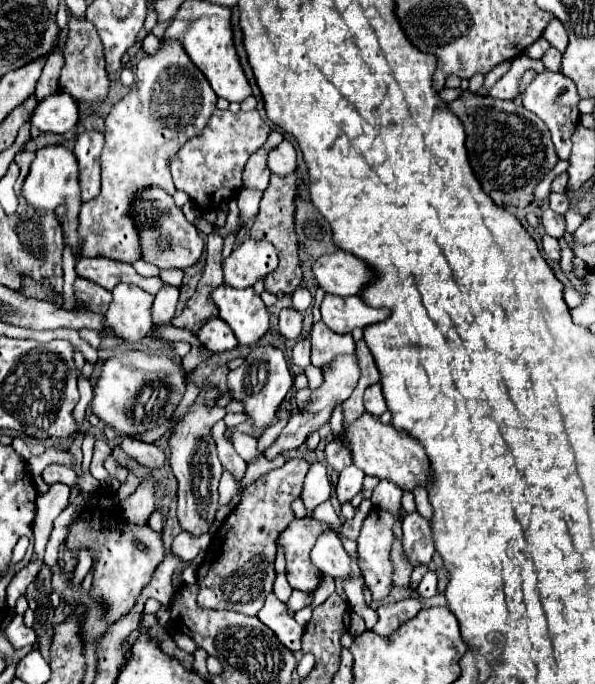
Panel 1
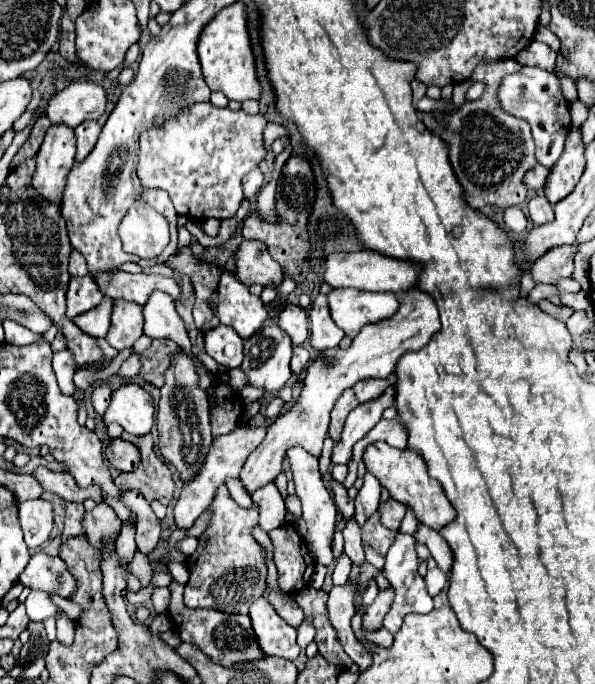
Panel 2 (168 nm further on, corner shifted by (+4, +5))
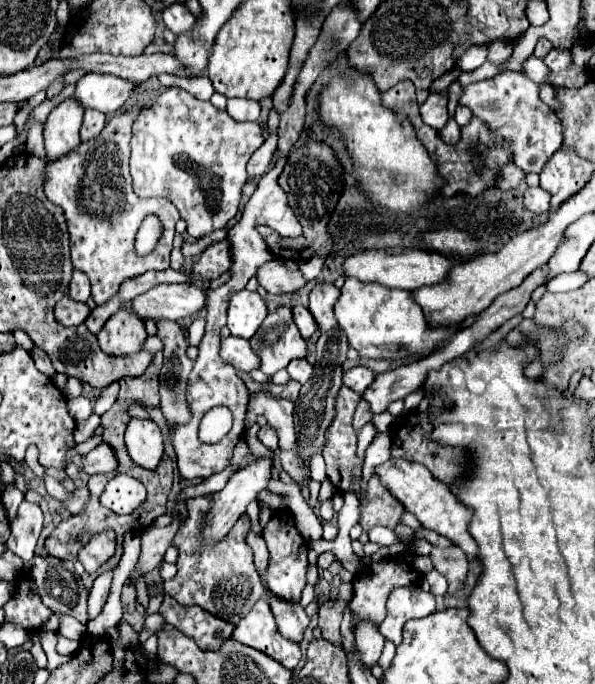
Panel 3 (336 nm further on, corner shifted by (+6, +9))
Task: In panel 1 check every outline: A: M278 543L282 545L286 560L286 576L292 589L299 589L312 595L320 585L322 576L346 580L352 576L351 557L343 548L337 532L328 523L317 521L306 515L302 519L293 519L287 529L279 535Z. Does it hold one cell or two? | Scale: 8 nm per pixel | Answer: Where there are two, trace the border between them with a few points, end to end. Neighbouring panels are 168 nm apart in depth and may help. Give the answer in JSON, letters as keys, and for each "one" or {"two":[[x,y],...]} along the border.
{"A":{"two":[[332,530],[330,528],[323,530],[316,537],[309,552],[310,560],[322,575]]}}

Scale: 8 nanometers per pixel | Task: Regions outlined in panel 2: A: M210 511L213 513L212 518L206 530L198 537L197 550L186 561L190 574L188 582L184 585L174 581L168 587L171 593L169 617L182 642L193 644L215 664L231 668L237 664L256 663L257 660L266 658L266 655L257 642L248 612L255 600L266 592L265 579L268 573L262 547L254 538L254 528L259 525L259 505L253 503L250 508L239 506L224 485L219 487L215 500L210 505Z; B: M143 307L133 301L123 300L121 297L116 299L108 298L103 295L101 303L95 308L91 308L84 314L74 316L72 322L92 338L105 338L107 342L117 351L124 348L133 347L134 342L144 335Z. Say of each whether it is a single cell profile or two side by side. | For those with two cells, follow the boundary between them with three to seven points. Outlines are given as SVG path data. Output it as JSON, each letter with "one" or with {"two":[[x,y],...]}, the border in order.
{"A":{"two":[[185,585],[183,600],[189,607],[206,607],[228,613],[247,614]]},"B":{"two":[[113,299],[109,326],[104,337]]}}

